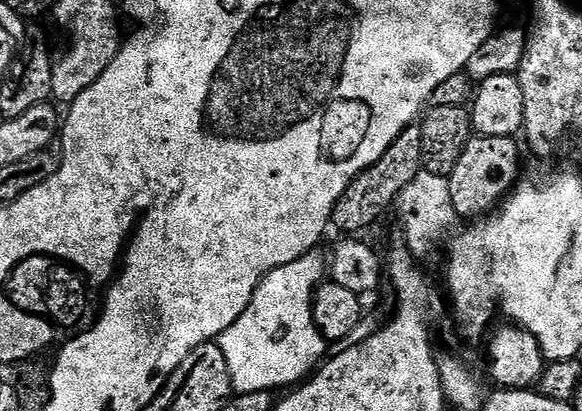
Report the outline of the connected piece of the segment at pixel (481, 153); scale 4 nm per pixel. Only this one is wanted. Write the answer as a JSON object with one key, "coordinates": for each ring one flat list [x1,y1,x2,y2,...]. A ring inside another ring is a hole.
{"coordinates":[[472,135,465,146,465,154,457,158,457,166,448,179,452,204,459,218,482,218,492,211,510,193,520,179,519,144,514,136,489,138]]}

